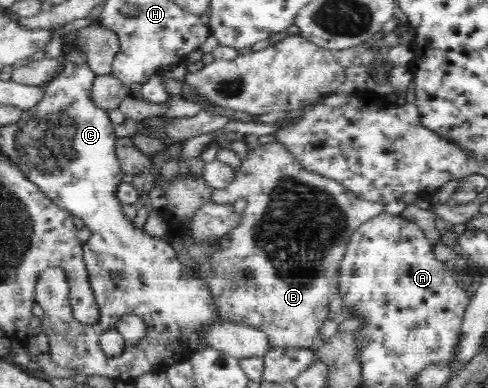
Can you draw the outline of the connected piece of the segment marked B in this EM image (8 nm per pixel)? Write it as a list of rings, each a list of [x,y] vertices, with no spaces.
[[[270,142],[264,144],[256,144],[256,147],[250,151],[250,155],[246,157],[250,159],[250,163],[242,163],[238,177],[230,183],[227,188],[214,189],[210,200],[218,204],[233,204],[237,199],[244,197],[247,199],[245,210],[242,213],[242,221],[238,221],[238,225],[223,235],[218,240],[218,251],[214,251],[211,257],[204,264],[199,265],[199,276],[202,280],[206,281],[206,287],[214,302],[216,308],[216,317],[223,322],[242,323],[264,331],[268,335],[270,347],[272,348],[312,348],[317,350],[324,341],[321,341],[321,330],[325,323],[330,319],[330,304],[332,303],[335,295],[338,294],[338,281],[339,281],[339,265],[342,258],[345,256],[348,242],[350,241],[351,234],[358,229],[365,221],[371,217],[376,217],[379,213],[384,213],[384,204],[366,201],[365,198],[360,198],[352,190],[345,189],[343,182],[338,181],[336,178],[326,177],[324,174],[318,173],[316,170],[310,170],[306,166],[300,164],[300,160],[296,154],[292,154],[285,145],[278,142]]]

